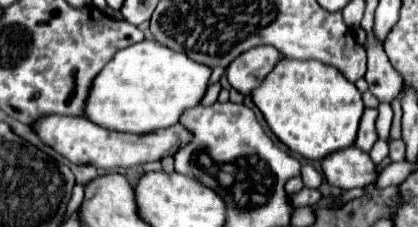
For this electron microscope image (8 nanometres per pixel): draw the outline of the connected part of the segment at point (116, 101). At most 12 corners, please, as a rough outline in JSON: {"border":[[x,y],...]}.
{"border":[[154,40],[118,50],[84,114],[146,134],[198,106],[210,72]]}

